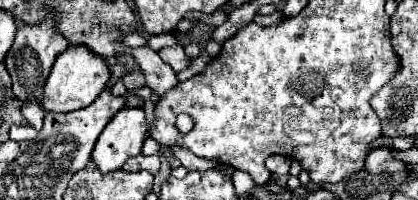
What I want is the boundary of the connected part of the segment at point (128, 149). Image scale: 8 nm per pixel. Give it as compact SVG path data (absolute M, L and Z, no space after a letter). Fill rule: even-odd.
M124 107L112 123L100 133L100 139L92 151L92 159L100 171L116 171L126 159L140 155L146 137L146 111L144 107Z

